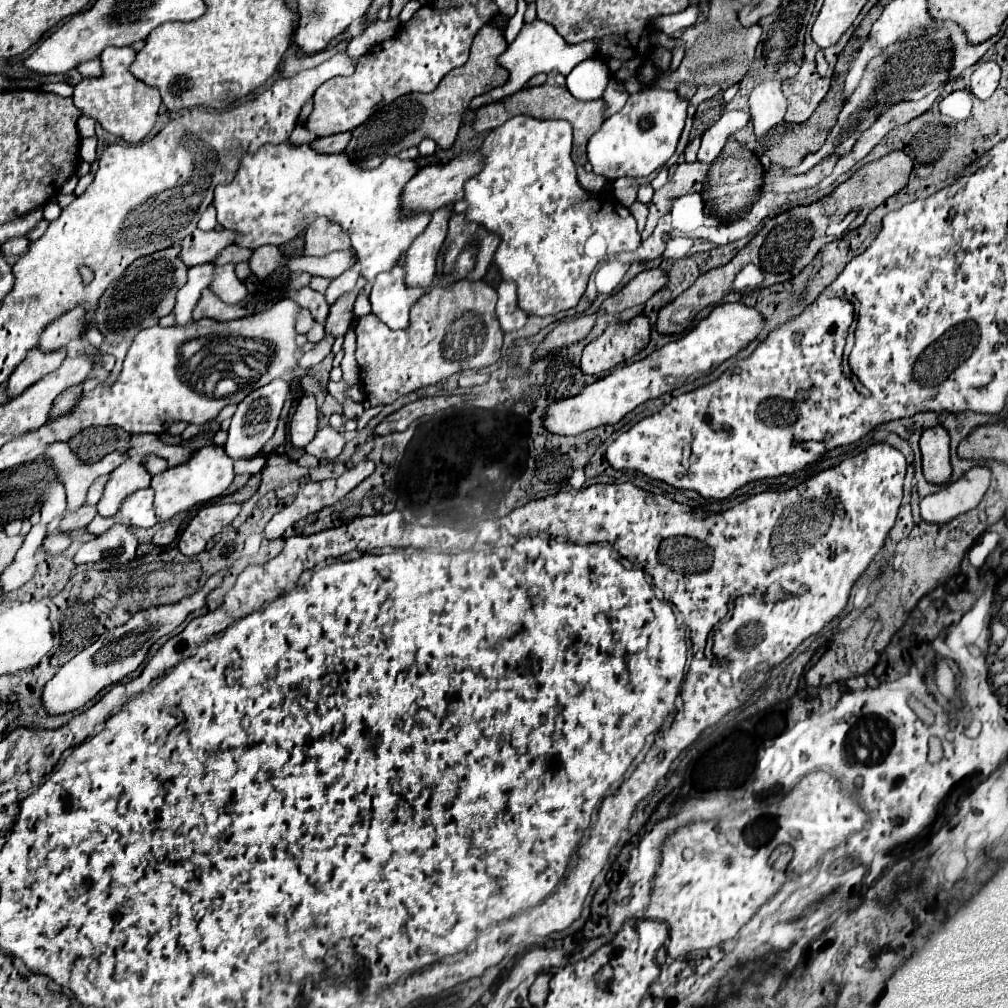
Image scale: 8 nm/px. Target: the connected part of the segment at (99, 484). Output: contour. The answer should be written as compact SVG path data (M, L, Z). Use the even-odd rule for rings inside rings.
M110 474L99 477L88 490L85 505L94 506L99 502L99 498L103 495L106 481L109 480Z

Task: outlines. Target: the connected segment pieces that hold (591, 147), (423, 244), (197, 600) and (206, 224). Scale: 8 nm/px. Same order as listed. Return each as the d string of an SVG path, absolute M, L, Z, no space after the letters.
M643 86L639 92L629 96L623 110L607 118L595 136L591 136L587 144L587 158L593 172L607 180L617 180L621 176L649 176L673 156L685 118L687 102L681 100L675 90Z
M439 208L433 212L431 222L427 230L415 238L411 248L405 252L405 284L409 288L429 288L435 278L435 262L439 248L443 246L445 234L447 234L447 222L451 212L445 208Z
M223 572L211 576L201 592L197 592L189 598L183 598L181 602L171 604L171 606L157 606L157 608L137 612L127 624L123 624L119 628L111 628L105 634L101 634L101 638L95 644L91 644L89 648L85 648L83 652L73 656L43 686L41 702L43 702L43 708L47 710L47 714L49 716L61 716L61 714L67 714L67 712L73 712L73 710L81 710L103 688L107 688L111 684L117 684L121 678L125 678L127 674L137 670L139 664L143 662L143 658L147 656L147 650L151 648L151 644L155 640L159 640L161 636L173 632L187 618L187 614L191 614L193 610L199 610L205 604L207 592L213 590L215 586L219 586L221 580L223 580Z
M211 204L205 212L203 212L203 216L201 216L201 220L199 220L199 228L203 228L203 230L213 230L217 226L217 220L215 220L215 206Z

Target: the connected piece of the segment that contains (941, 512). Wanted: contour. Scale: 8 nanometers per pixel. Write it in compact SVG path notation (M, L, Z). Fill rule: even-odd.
M981 466L971 468L957 482L947 484L937 494L925 496L919 504L921 518L929 524L943 526L953 518L957 518L959 514L969 512L981 502L989 486L989 478L991 478L991 472L987 468L981 468Z

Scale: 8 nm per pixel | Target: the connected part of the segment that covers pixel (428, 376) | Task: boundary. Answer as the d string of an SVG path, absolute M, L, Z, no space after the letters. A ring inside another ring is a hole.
M459 280L453 286L435 286L423 294L411 306L407 330L391 330L375 314L359 318L355 322L355 356L369 404L385 406L423 386L435 386L457 372L481 370L495 364L503 344L503 332L495 318L495 302L497 292L491 286Z

